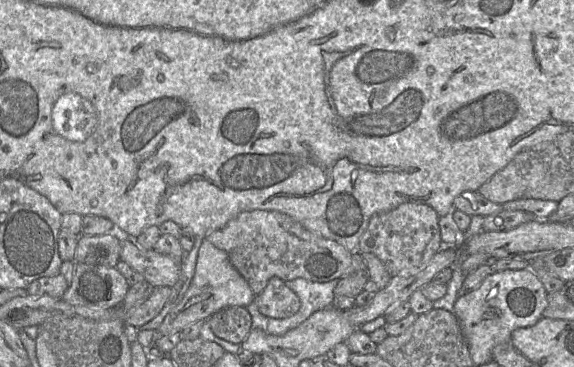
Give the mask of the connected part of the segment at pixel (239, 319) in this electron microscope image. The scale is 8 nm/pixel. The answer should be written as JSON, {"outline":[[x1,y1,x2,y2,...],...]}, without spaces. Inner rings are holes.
{"outline":[[242,306,224,308,206,321,217,337,234,344,241,345,252,329,252,317]]}

